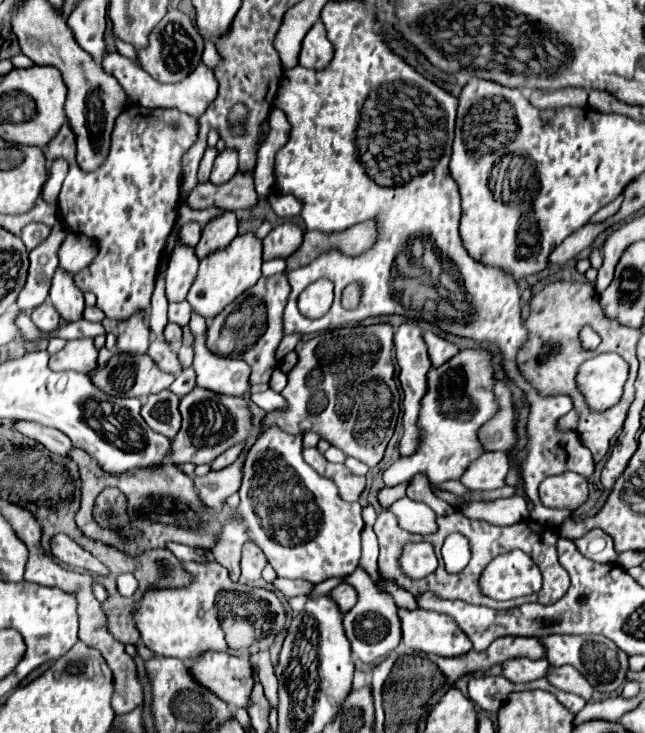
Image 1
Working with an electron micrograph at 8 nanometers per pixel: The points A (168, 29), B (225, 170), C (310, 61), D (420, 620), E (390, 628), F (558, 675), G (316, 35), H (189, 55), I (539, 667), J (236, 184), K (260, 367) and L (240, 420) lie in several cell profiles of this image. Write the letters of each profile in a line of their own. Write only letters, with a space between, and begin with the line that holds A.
A H
B
C G
D
E
F
I
J
K
L

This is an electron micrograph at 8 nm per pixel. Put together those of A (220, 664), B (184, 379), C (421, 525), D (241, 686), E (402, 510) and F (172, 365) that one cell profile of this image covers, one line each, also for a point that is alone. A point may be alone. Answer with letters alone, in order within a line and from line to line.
A D
B
C E
F

